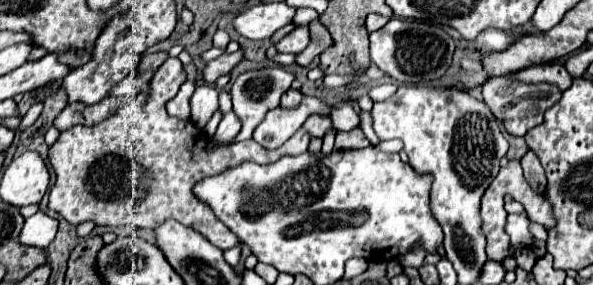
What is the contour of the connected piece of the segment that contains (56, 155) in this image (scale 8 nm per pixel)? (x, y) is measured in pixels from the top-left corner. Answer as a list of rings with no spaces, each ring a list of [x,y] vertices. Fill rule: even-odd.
[[[168,58],[150,80],[144,106],[124,104],[118,112],[94,126],[76,126],[62,132],[56,144],[48,150],[48,160],[56,172],[56,184],[50,190],[48,208],[74,226],[92,220],[96,226],[156,228],[164,220],[174,218],[200,232],[220,250],[238,246],[238,238],[216,220],[210,208],[194,198],[194,184],[248,160],[270,164],[286,154],[302,154],[308,150],[312,136],[300,128],[276,150],[266,150],[252,138],[232,146],[206,150],[208,136],[204,130],[190,120],[178,120],[166,112],[166,102],[176,96],[184,80],[186,72],[182,62],[178,58]]]

